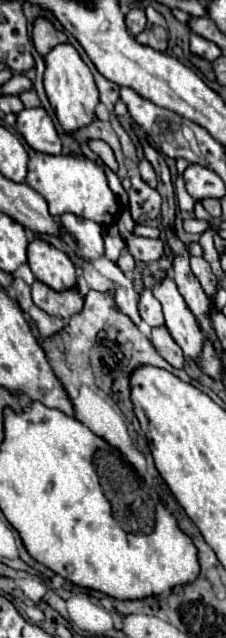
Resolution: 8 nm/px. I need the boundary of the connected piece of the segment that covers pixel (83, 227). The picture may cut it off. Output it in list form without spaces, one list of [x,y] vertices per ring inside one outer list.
[[[67,213],[67,215],[61,215],[61,225],[69,233],[69,237],[75,241],[75,245],[85,261],[93,261],[93,259],[99,259],[105,255],[103,229],[95,221]]]

